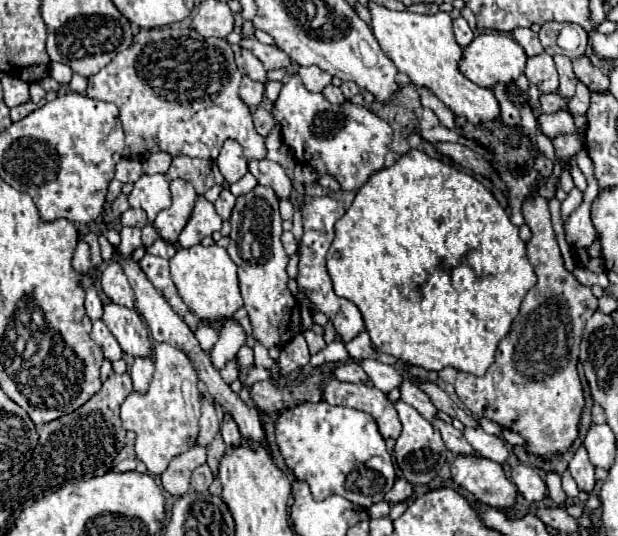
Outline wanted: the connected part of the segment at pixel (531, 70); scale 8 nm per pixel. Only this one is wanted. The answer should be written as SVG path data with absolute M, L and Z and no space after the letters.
M538 54L530 56L526 62L524 74L532 84L536 84L544 94L558 90L558 72L554 68L554 60L550 54Z

